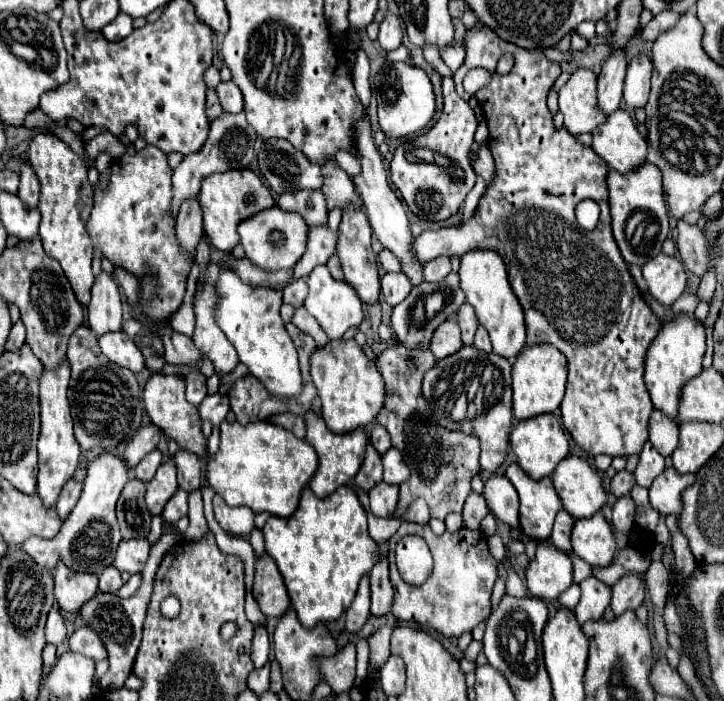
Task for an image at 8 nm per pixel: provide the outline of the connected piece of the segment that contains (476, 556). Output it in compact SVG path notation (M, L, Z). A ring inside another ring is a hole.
M404 521L390 541L388 541L388 561L390 561L390 581L394 587L392 613L398 621L418 623L420 627L438 631L444 637L460 637L464 631L472 631L478 623L482 623L488 617L492 609L492 605L488 607L488 603L490 603L494 581L498 577L498 561L490 555L486 535L480 529L472 531L468 527L462 527L456 533L446 531L444 535L438 537L432 533L428 525ZM422 533L426 533L426 543L434 555L434 571L424 585L414 587L414 585L408 585L398 575L394 549L402 537L406 535L424 537Z

